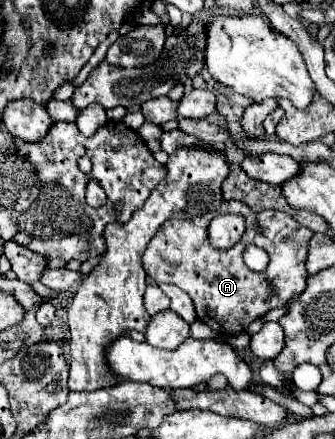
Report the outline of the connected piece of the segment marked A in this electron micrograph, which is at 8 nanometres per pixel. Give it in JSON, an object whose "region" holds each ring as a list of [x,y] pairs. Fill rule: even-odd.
{"region":[[[223,201],[219,207],[219,213],[237,213],[243,215],[247,219],[247,229],[245,235],[241,237],[241,241],[227,251],[215,251],[211,261],[209,261],[209,241],[207,241],[207,225],[213,219],[215,213],[205,213],[199,217],[191,217],[191,219],[169,219],[165,221],[165,225],[161,225],[161,229],[155,233],[155,237],[149,241],[145,253],[143,253],[143,267],[147,271],[147,275],[155,281],[155,283],[169,283],[169,285],[177,285],[181,287],[195,303],[197,309],[197,319],[207,323],[213,331],[217,331],[219,335],[225,337],[233,337],[239,333],[245,333],[245,329],[259,317],[263,317],[267,311],[275,309],[275,307],[283,307],[295,297],[301,295],[303,289],[307,287],[307,273],[305,273],[305,253],[307,253],[307,245],[309,239],[313,237],[313,233],[309,229],[305,229],[303,225],[297,225],[297,221],[293,221],[293,217],[289,217],[287,213],[281,211],[261,211],[255,213],[253,209],[249,209],[245,203],[241,201]],[[247,245],[257,245],[261,249],[265,249],[269,253],[269,265],[265,271],[255,273],[251,271],[245,261],[243,261],[243,251]]]}

